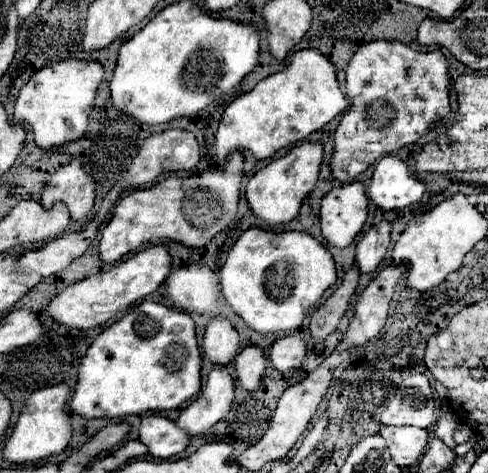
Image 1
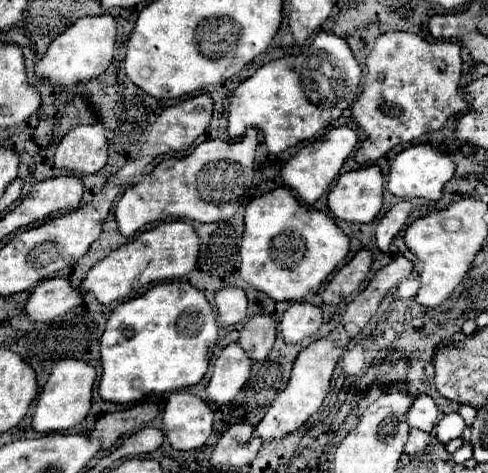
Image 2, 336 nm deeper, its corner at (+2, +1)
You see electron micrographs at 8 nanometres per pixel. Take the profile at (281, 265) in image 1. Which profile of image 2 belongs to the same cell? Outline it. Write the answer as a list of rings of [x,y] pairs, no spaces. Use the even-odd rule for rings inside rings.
[[[286,186],[258,196],[246,206],[240,274],[250,286],[274,300],[300,302],[306,294],[316,292],[328,274],[344,262],[348,250],[350,240],[336,222],[328,214],[296,200]]]

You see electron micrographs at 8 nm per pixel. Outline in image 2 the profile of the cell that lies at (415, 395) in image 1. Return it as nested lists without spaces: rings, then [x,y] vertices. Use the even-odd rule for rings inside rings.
[[[420,394],[414,398],[414,404],[408,412],[408,424],[412,428],[424,430],[424,432],[432,432],[432,428],[438,422],[438,408],[434,404],[434,400],[426,394]]]

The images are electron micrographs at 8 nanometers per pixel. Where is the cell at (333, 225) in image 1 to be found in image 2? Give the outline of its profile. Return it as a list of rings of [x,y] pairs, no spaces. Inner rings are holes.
[[[380,166],[358,168],[338,178],[328,194],[328,208],[346,222],[372,222],[384,202],[384,176]]]

